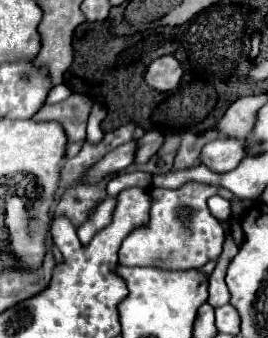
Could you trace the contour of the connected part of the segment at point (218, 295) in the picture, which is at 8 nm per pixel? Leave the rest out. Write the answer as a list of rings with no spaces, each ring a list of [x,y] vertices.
[[[232,237],[226,239],[224,243],[224,251],[222,255],[218,257],[218,263],[216,263],[216,269],[212,271],[212,275],[208,277],[208,303],[212,307],[218,307],[218,305],[226,305],[230,301],[230,293],[228,293],[228,287],[224,283],[224,273],[226,273],[226,267],[230,263],[230,259],[234,257],[234,253],[238,253],[238,247],[234,245]]]

